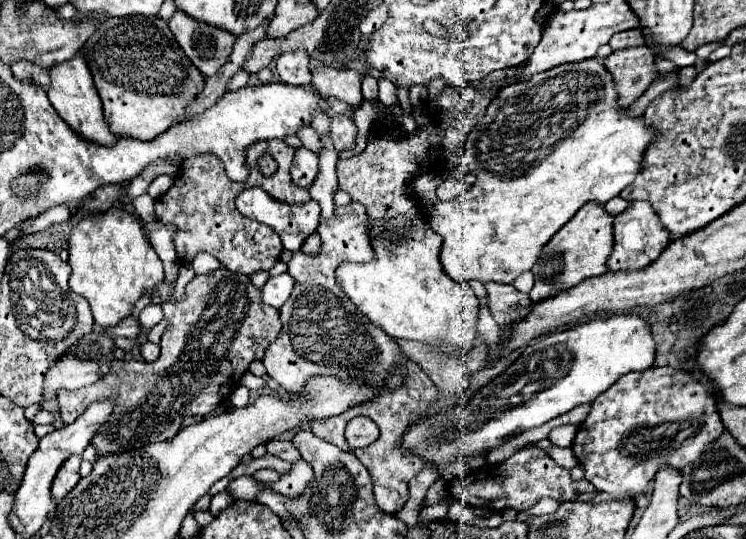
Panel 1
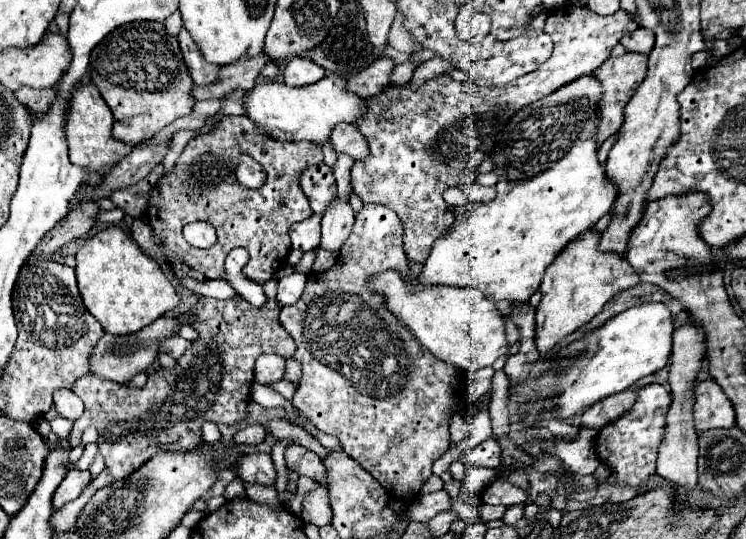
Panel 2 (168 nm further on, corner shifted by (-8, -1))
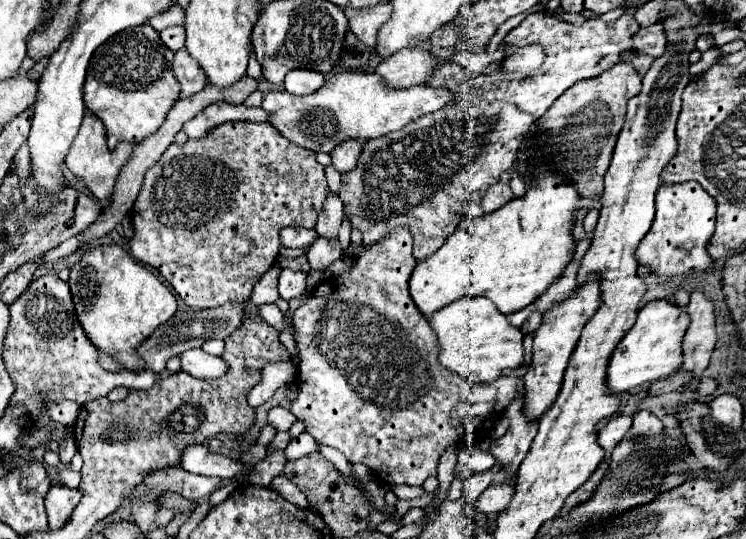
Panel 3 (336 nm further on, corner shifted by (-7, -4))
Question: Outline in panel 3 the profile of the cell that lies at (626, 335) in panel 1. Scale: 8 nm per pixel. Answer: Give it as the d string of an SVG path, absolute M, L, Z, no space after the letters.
M668 300L648 302L640 312L632 330L616 346L608 364L608 388L628 392L640 384L668 378L682 366L682 340L690 326L686 308Z

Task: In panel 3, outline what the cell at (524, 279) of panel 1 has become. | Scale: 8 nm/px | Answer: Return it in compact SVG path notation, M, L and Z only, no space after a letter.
M532 312L532 316L526 318L524 324L520 326L520 330L522 330L524 334L532 334L532 332L542 324L542 314L538 314L538 316L536 316L536 314L538 314L538 312Z

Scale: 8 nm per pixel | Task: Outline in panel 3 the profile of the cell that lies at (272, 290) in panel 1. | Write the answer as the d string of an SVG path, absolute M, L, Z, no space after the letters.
M282 268L280 270L280 284L278 284L280 296L284 300L292 300L296 296L300 296L306 290L306 272L302 270L290 270L290 268Z

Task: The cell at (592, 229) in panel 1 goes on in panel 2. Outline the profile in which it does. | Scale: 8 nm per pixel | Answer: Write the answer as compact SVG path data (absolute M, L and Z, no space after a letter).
M587 229L573 241L565 245L565 249L557 255L557 259L547 267L543 281L541 281L541 293L543 299L537 305L537 349L541 355L553 351L553 347L575 329L583 327L591 317L595 317L601 307L617 293L633 287L639 283L637 273L633 273L631 265L623 261L621 255L607 251L603 253L599 249L601 231Z

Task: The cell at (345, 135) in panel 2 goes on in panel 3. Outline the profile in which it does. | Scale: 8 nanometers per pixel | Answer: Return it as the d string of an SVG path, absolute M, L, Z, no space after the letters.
M346 140L344 144L332 150L332 164L338 172L350 172L356 166L356 160L362 152L362 144L358 140Z

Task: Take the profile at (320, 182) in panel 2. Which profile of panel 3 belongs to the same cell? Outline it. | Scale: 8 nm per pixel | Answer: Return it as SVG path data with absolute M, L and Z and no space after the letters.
M328 194L328 200L324 204L324 210L318 216L318 224L316 224L316 232L320 238L328 238L328 240L336 240L338 232L340 232L340 224L342 224L344 212L342 212L342 202L336 194Z

